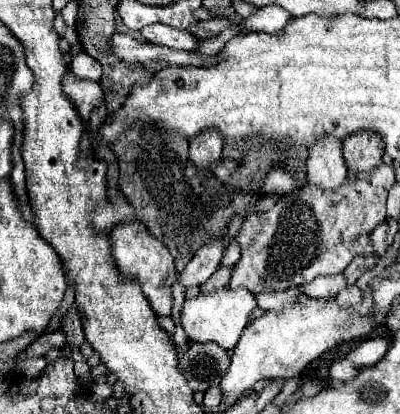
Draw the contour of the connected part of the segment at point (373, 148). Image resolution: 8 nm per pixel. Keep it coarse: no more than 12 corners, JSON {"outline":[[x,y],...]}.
{"outline":[[366,130],[342,142],[348,170],[360,174],[382,164],[384,144]]}

